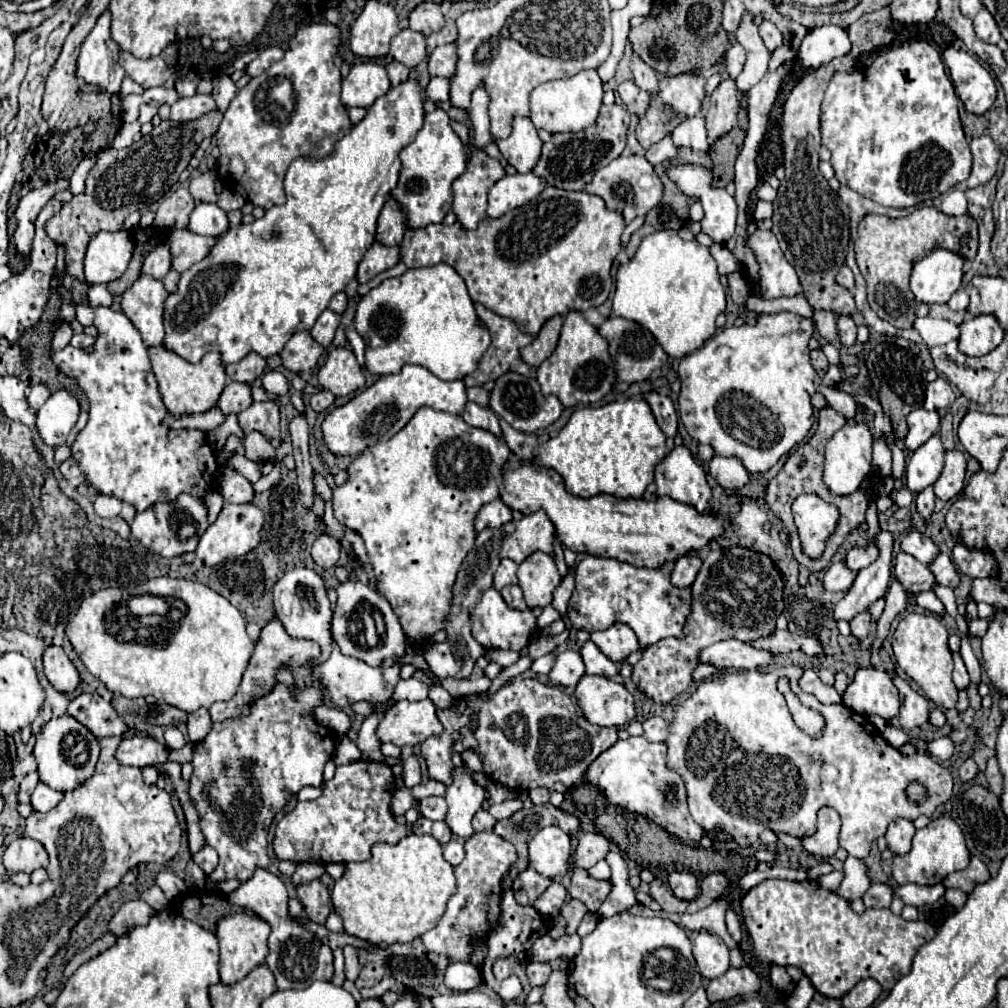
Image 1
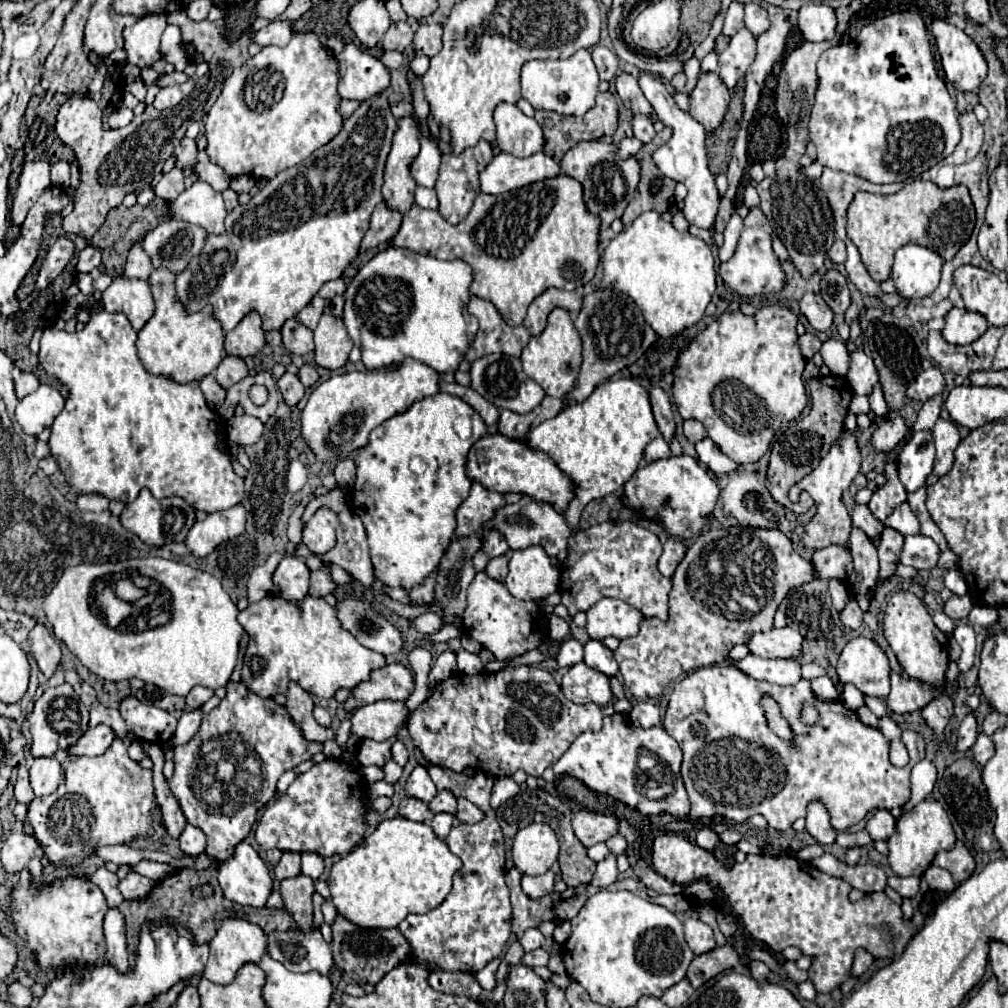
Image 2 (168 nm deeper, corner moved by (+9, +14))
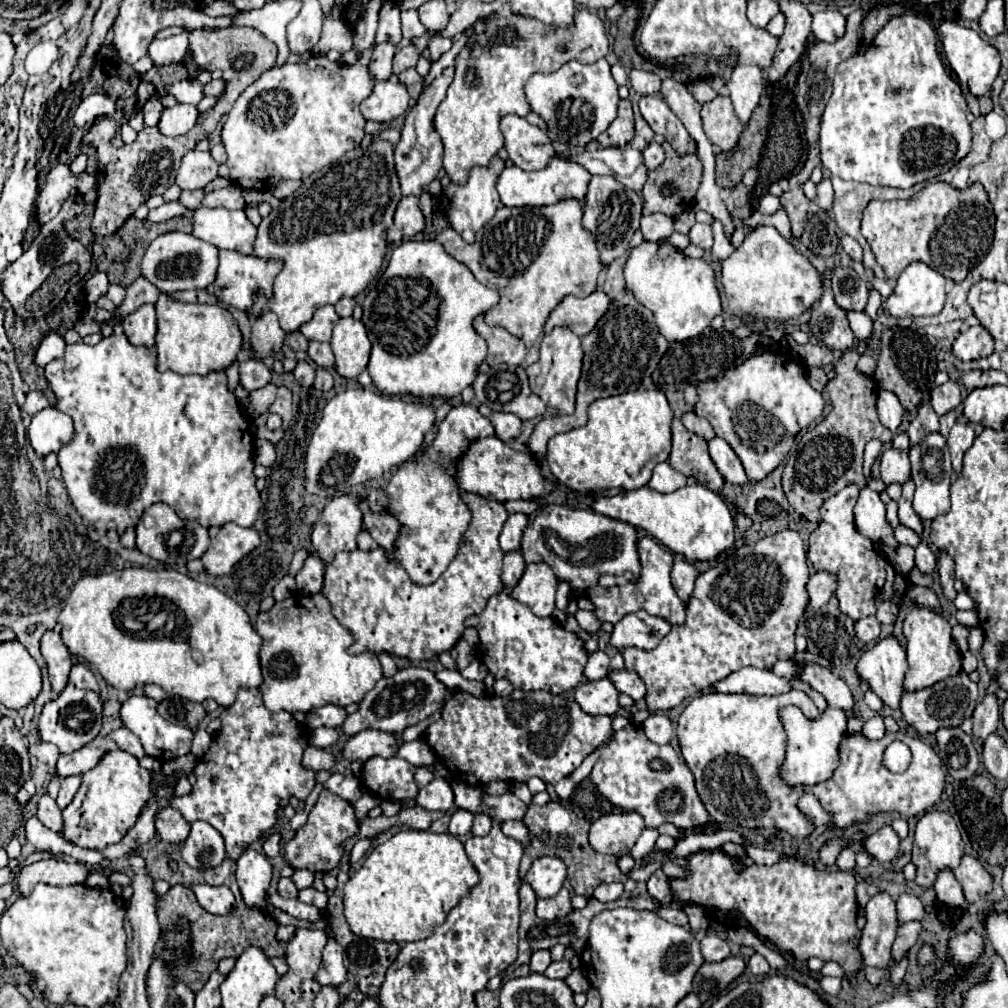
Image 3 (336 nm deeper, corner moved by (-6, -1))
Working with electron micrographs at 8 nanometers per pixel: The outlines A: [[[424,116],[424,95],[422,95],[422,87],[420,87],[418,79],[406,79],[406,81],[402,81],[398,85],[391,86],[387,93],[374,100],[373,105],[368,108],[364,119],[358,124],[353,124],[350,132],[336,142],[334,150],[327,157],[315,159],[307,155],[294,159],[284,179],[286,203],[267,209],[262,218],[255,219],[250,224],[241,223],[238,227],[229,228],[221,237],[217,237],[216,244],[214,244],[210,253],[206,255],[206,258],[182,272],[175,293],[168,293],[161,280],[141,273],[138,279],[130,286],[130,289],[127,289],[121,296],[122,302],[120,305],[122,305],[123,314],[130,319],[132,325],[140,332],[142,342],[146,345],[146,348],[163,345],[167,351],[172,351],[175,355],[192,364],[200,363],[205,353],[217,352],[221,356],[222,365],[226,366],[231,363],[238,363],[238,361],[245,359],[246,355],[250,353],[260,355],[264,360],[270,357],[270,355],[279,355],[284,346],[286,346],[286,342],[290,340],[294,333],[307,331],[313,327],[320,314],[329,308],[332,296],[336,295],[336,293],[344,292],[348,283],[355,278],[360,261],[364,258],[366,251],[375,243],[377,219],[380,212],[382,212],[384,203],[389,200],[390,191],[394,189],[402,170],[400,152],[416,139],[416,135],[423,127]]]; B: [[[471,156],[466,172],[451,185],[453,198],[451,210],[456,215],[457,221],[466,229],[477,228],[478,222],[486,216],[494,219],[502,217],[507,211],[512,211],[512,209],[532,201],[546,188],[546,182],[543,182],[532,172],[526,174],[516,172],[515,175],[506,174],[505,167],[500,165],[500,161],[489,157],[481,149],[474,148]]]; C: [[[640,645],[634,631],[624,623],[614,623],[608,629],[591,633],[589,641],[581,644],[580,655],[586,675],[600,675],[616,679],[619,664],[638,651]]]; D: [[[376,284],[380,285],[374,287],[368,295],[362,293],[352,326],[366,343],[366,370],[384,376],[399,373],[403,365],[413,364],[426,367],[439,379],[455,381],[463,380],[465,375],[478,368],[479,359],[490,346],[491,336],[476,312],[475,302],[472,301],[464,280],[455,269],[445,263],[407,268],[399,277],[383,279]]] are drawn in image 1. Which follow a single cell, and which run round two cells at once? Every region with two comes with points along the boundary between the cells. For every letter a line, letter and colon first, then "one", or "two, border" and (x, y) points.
A: two, border (169, 293), (163, 302), (162, 308), (163, 344)
B: two, border (507, 174), (504, 174), (487, 193), (485, 210), (487, 215)
C: two, border (589, 640), (613, 662), (618, 664)
D: one

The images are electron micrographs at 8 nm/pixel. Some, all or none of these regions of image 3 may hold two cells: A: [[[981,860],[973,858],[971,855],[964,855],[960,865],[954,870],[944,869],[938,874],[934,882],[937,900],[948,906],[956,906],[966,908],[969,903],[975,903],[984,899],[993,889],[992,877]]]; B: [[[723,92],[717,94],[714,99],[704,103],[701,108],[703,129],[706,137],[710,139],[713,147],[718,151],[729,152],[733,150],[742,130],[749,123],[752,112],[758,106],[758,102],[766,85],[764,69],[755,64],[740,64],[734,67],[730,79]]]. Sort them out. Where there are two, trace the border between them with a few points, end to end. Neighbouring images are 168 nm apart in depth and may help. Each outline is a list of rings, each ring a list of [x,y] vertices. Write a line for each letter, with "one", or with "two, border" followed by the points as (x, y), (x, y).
A: two, border (953, 871), (953, 876), (962, 888), (963, 896), (968, 903)
B: two, border (725, 90), (731, 99), (735, 115), (745, 124)

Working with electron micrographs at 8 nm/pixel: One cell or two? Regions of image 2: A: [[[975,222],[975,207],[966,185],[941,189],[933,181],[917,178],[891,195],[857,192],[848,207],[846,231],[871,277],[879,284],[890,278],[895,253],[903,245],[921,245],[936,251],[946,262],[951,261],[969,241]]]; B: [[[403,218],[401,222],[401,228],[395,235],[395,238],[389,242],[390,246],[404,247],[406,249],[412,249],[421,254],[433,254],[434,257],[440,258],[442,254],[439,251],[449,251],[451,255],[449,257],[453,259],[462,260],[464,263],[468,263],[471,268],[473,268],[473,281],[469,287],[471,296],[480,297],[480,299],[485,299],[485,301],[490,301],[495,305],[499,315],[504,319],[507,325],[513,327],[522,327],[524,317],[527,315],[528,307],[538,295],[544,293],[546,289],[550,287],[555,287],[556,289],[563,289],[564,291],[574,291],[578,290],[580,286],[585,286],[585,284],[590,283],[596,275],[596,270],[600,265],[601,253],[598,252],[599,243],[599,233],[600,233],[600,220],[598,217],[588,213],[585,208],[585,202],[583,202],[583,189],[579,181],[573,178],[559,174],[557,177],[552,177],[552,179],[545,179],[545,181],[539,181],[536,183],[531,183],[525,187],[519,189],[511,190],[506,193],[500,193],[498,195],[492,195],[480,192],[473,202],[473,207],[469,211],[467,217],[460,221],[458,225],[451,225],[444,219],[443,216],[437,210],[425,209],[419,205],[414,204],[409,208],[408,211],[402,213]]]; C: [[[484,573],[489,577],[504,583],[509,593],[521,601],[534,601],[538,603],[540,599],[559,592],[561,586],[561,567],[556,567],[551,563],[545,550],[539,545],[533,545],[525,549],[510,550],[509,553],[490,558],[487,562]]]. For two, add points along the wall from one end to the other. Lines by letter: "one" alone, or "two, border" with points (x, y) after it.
A: one
B: one
C: two, border (509, 553), (507, 568), (504, 582)

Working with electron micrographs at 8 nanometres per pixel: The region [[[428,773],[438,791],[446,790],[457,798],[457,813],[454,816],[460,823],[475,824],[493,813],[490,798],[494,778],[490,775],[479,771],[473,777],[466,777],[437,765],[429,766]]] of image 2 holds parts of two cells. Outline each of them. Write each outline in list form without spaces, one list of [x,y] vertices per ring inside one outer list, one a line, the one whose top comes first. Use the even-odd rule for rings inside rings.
[[[437,765],[429,766],[428,773],[438,791],[446,790],[453,793],[455,798],[468,799],[486,815],[493,813],[494,807],[490,804],[490,798],[494,778],[490,775],[479,771],[473,777],[466,777],[462,773],[454,773],[451,769]]]
[[[457,798],[457,813],[454,813],[454,816],[461,821],[460,823],[475,824],[482,821],[482,817],[485,817],[486,814],[468,799]]]

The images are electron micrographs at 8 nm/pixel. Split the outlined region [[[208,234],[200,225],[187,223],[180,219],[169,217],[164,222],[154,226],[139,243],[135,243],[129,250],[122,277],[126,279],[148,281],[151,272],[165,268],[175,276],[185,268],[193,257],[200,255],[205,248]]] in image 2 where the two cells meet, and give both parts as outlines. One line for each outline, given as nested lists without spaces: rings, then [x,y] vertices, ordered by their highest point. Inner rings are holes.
[[[169,217],[149,230],[139,244],[141,244],[142,252],[149,256],[150,264],[152,264],[154,270],[165,268],[176,276],[185,268],[188,268],[193,257],[201,254],[201,251],[205,248],[207,236],[205,229],[200,225]]]
[[[135,243],[129,250],[122,277],[148,281],[153,270],[149,256],[142,252],[141,244]]]

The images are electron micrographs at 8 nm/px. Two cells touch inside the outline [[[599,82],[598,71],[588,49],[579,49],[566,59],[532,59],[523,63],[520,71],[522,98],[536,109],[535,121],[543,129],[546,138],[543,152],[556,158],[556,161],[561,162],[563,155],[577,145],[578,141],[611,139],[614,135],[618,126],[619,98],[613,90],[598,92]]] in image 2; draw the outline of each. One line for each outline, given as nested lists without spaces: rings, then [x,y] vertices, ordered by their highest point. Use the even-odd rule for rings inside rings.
[[[579,49],[566,59],[532,59],[523,63],[520,71],[522,98],[536,110],[565,116],[583,116],[595,106],[600,78],[588,49]]]
[[[608,90],[603,93],[598,92],[595,106],[583,116],[565,116],[555,112],[536,110],[535,121],[543,129],[546,138],[543,152],[561,162],[563,155],[574,145],[577,145],[578,141],[611,139],[618,126],[618,106],[619,98],[617,94],[613,90]]]

